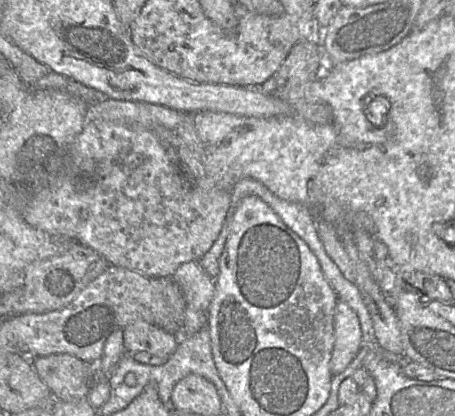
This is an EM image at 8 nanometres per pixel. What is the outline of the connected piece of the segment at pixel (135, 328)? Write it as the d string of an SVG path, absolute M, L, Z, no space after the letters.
M143 320L128 324L123 329L123 336L127 352L147 351L169 357L176 350L181 337Z

